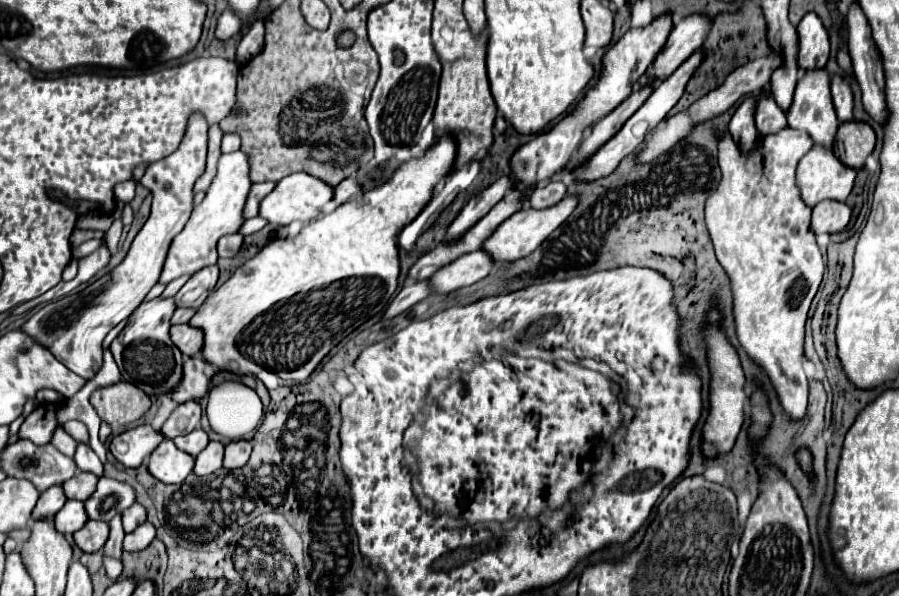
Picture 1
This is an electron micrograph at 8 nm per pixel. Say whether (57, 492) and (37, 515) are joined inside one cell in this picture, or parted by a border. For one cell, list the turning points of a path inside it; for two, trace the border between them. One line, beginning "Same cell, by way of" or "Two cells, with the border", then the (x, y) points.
Same cell, by way of (47, 505)

